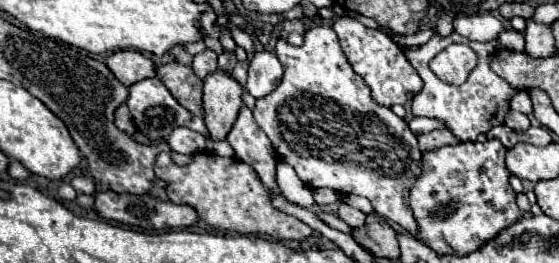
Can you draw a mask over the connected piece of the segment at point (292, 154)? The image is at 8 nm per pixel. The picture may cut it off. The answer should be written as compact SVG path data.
M316 25L304 33L304 45L294 47L286 39L278 39L276 57L284 67L284 77L280 85L268 95L256 101L254 121L258 127L270 137L278 157L294 167L298 177L312 189L330 187L338 193L354 193L366 197L374 211L398 223L408 233L418 233L418 223L408 205L410 189L422 173L422 153L418 149L418 139L410 131L408 123L400 119L390 107L374 101L364 79L352 71L344 51L340 49L340 41L332 27Z

